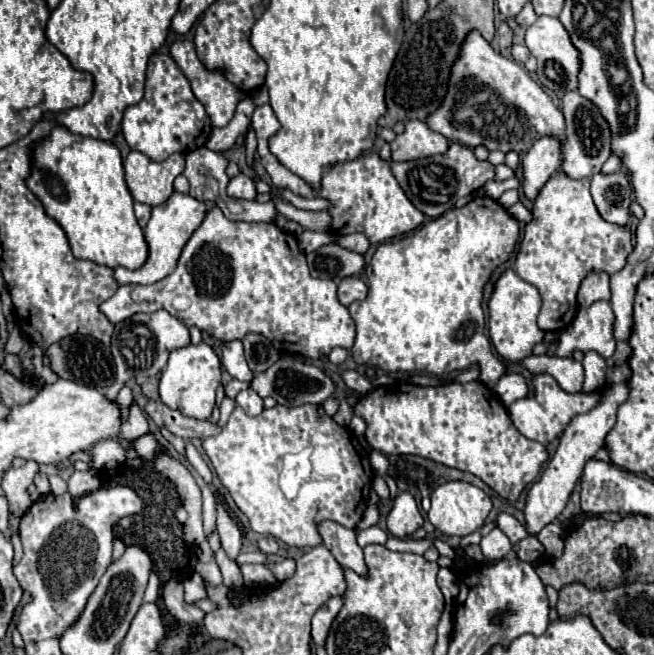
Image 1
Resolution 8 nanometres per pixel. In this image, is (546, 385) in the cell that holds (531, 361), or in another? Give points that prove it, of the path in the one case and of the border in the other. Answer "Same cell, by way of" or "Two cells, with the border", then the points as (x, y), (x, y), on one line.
Two cells, with the border (534, 375), (544, 373), (553, 376), (558, 386), (564, 392), (577, 394), (582, 391)

